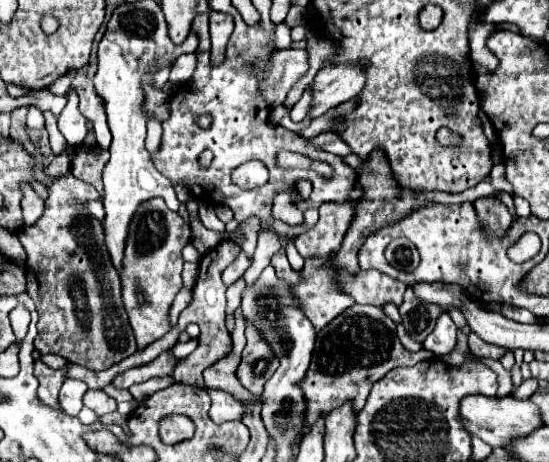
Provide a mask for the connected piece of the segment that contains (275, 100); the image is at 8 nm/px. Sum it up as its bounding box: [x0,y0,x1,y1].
[257,50,307,108]

